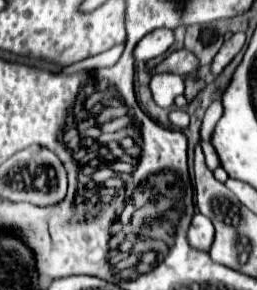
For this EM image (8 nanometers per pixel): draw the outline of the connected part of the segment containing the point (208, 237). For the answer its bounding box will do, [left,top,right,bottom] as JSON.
[187,213,213,251]

